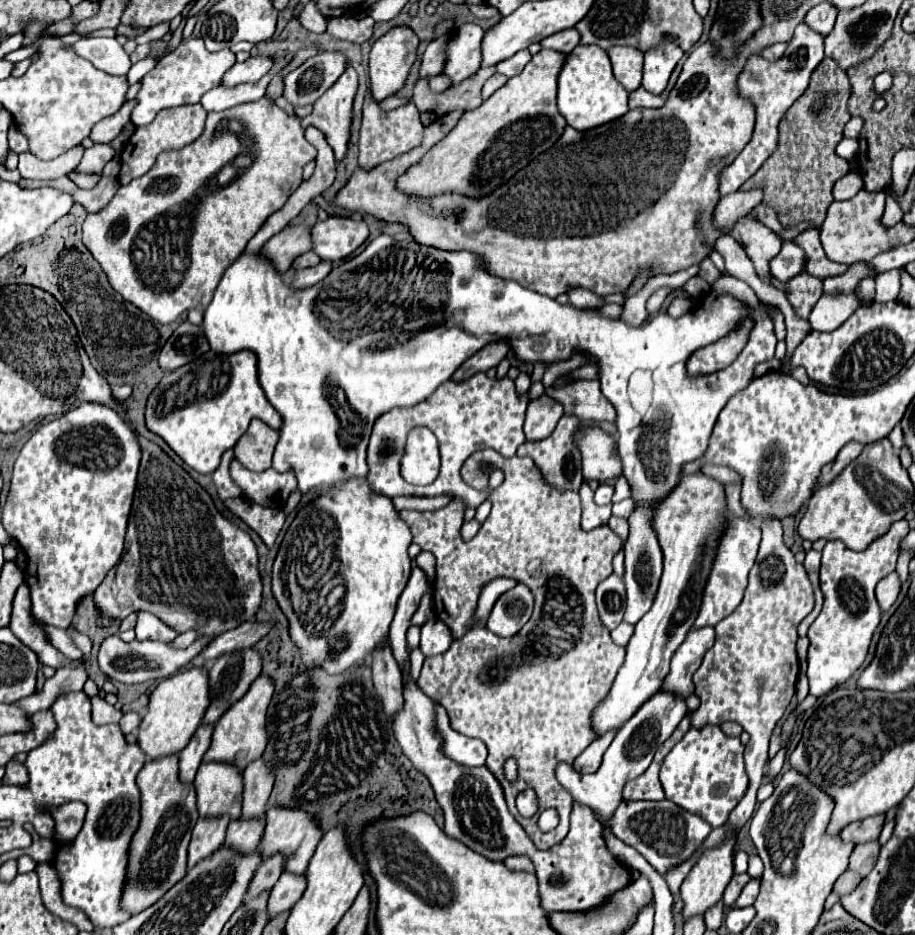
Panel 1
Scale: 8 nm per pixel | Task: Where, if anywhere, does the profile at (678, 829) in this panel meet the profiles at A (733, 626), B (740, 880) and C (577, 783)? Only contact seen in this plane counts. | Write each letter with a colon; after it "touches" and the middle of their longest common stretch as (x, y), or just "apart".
A: touches (689, 857)
B: apart
C: touches (613, 811)

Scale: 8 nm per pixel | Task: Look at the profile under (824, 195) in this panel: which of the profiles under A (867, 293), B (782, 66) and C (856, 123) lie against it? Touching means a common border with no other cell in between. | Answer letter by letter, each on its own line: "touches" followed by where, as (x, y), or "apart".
A: apart
B: touches (778, 124)
C: touches (844, 127)

